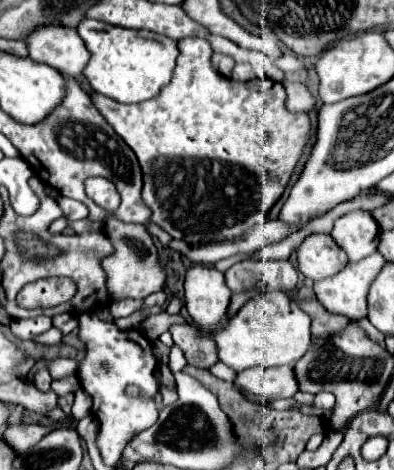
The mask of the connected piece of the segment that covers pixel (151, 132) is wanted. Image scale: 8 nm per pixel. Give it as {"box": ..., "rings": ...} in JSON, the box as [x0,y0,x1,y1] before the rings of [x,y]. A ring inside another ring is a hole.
{"box":[89,38,313,246],"rings":[[[185,38],[179,40],[179,56],[177,56],[177,66],[173,70],[173,80],[159,92],[153,100],[145,100],[141,104],[117,104],[115,100],[109,100],[107,96],[97,96],[97,92],[89,92],[91,102],[97,106],[97,110],[103,114],[103,118],[115,128],[115,132],[125,140],[125,144],[135,152],[141,168],[143,168],[143,200],[151,208],[151,220],[161,226],[171,238],[185,240],[189,246],[201,246],[209,242],[225,242],[225,240],[235,240],[239,238],[245,230],[255,226],[255,214],[265,214],[273,208],[273,204],[279,200],[283,194],[293,168],[313,134],[311,120],[303,112],[289,112],[285,108],[285,88],[279,82],[273,82],[269,78],[255,78],[251,82],[235,82],[231,78],[221,76],[219,72],[213,70],[211,66],[211,54],[213,50],[209,48],[209,42],[203,38]]]}

